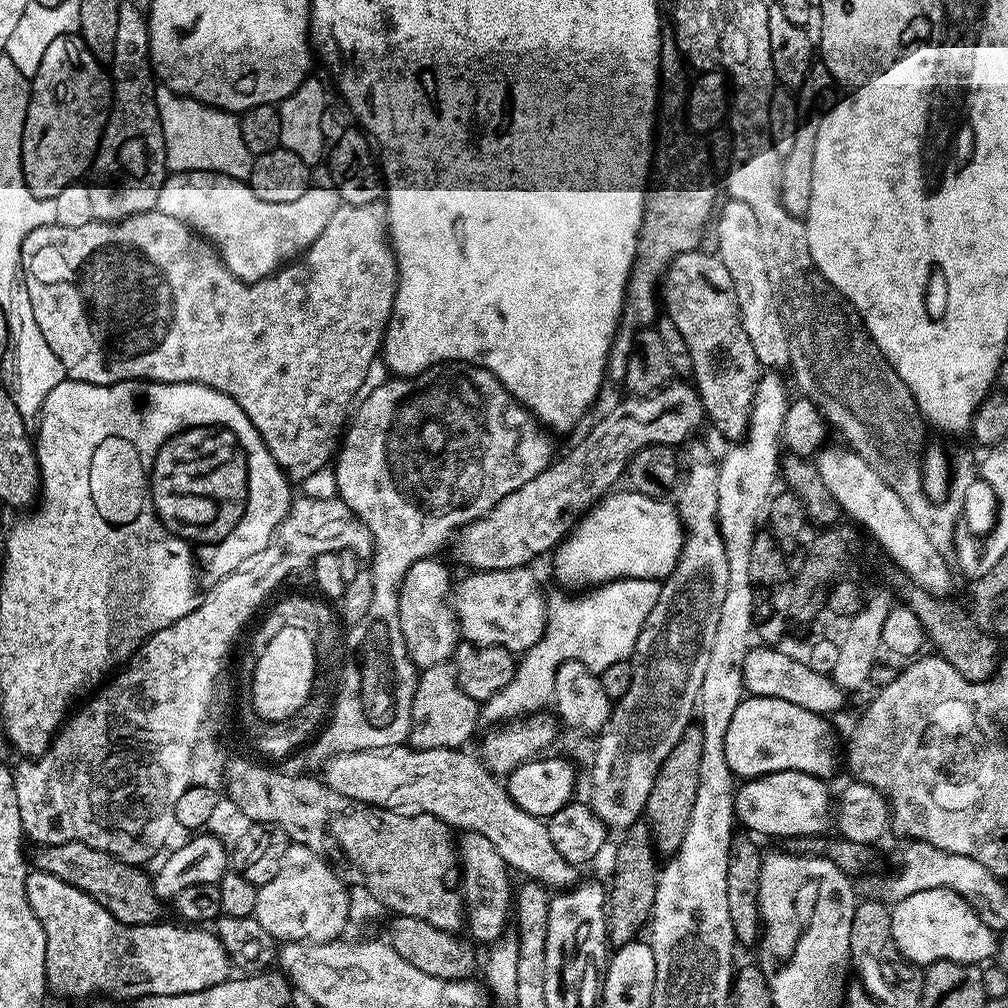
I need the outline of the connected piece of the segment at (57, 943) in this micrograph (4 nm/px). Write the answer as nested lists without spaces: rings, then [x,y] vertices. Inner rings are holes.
[[[35,870],[29,871],[26,878],[26,898],[30,902],[30,910],[34,910],[37,918],[44,923],[44,933],[46,934],[46,978],[48,979],[48,988],[56,991],[60,996],[73,996],[80,1000],[83,996],[113,996],[116,1000],[128,1000],[135,1002],[140,996],[144,995],[168,995],[168,994],[190,994],[191,991],[206,990],[207,987],[214,986],[215,983],[222,983],[229,979],[230,961],[226,950],[215,931],[209,930],[204,926],[179,926],[175,928],[172,924],[157,922],[154,924],[123,924],[114,918],[90,894],[70,886],[70,882],[62,882],[62,878],[54,878],[54,874],[46,874]]]

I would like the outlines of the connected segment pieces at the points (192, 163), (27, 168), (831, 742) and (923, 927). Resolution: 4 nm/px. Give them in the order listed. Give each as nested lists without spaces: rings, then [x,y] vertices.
[[[163,86],[157,87],[156,105],[172,172],[220,172],[235,180],[247,181],[254,157],[250,150],[246,150],[246,142],[242,142],[240,121],[233,113],[202,104],[191,96],[179,95]]]
[[[79,35],[63,36],[62,38],[54,38],[54,42],[50,42],[50,47],[46,49],[46,54],[42,58],[42,66],[38,66],[38,74],[31,77],[30,87],[32,89],[32,97],[28,99],[28,112],[24,116],[24,133],[22,134],[22,146],[20,153],[22,154],[22,174],[24,181],[30,191],[36,196],[51,198],[57,196],[63,188],[77,183],[81,179],[80,176],[89,171],[90,165],[96,155],[97,148],[100,147],[100,137],[103,133],[106,123],[106,117],[110,111],[110,80],[102,69],[101,61],[94,58],[94,54],[90,54],[90,50],[85,46]]]
[[[746,696],[738,709],[734,710],[730,720],[726,732],[726,756],[736,756],[736,764],[744,760],[744,780],[756,779],[782,770],[798,770],[811,776],[828,778],[828,775],[835,772],[839,758],[841,761],[842,746],[841,743],[839,746],[837,736],[825,720],[827,719],[821,713],[805,710],[802,706],[786,702],[785,699],[776,699],[773,696]]]
[[[948,888],[918,890],[895,901],[892,909],[892,933],[898,950],[911,964],[927,966],[939,960],[979,965],[996,952],[997,933],[978,918],[976,909],[964,897]]]

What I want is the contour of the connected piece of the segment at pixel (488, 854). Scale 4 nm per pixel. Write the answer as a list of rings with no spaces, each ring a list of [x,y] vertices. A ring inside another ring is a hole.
[[[465,832],[459,837],[458,884],[462,889],[462,904],[466,909],[466,928],[468,924],[469,932],[467,932],[467,935],[477,945],[491,946],[495,944],[509,927],[510,913],[514,908],[514,883],[512,884],[512,880],[508,875],[510,875],[508,864],[502,858],[502,854],[498,854],[498,850],[494,850],[490,838],[482,838],[482,834],[477,832]]]

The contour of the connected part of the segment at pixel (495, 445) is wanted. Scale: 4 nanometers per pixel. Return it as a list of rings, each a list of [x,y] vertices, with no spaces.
[[[459,362],[436,364],[433,368],[419,372],[417,376],[389,378],[377,383],[373,388],[376,389],[364,401],[362,401],[363,399],[359,401],[359,404],[361,403],[360,409],[358,409],[358,404],[334,457],[336,488],[338,490],[336,492],[339,498],[344,500],[346,506],[370,528],[374,546],[370,560],[376,564],[376,580],[380,580],[380,584],[397,584],[401,588],[404,586],[407,572],[416,562],[428,557],[435,557],[436,551],[444,543],[445,547],[461,528],[465,528],[479,516],[486,516],[494,505],[502,502],[502,498],[506,498],[506,494],[514,494],[514,490],[526,486],[526,482],[530,482],[530,478],[534,478],[542,470],[546,470],[554,459],[554,453],[552,453],[554,436],[528,409],[523,408],[508,393],[498,377],[476,364],[461,364]]]

